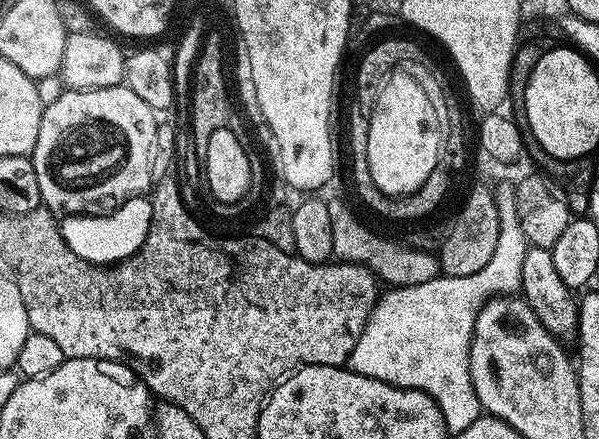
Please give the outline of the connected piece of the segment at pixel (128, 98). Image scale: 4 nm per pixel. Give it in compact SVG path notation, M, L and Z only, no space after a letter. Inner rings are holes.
M128 85L102 89L69 89L44 106L39 123L39 139L31 160L44 208L54 215L110 214L124 201L150 192L155 178L151 171L153 144L157 142L155 110L147 107Z

